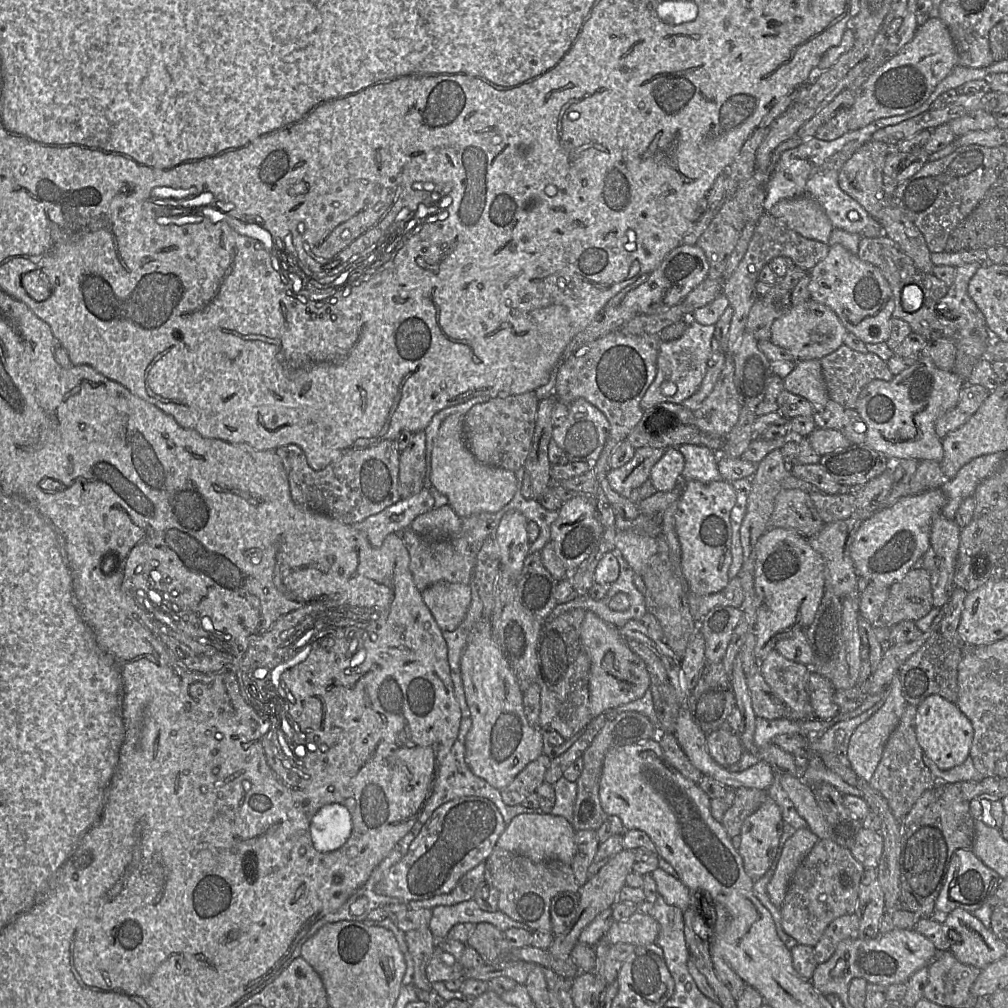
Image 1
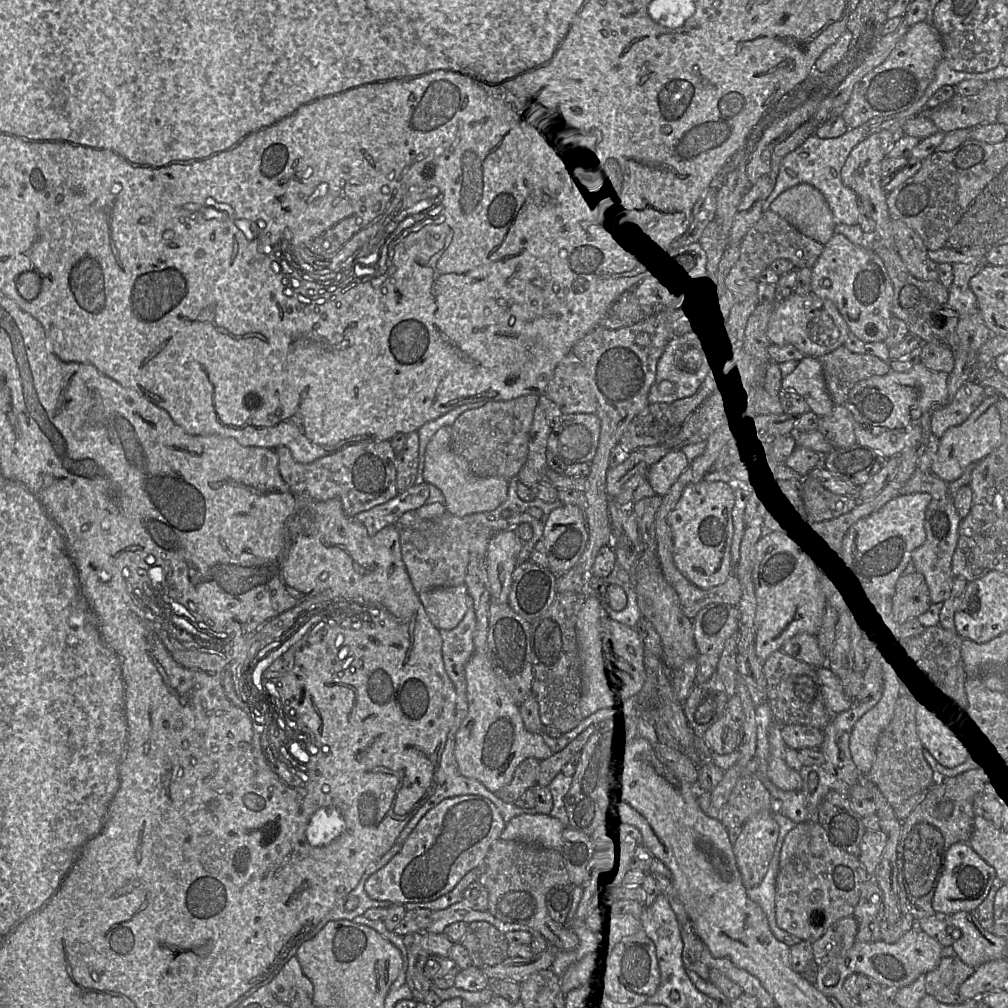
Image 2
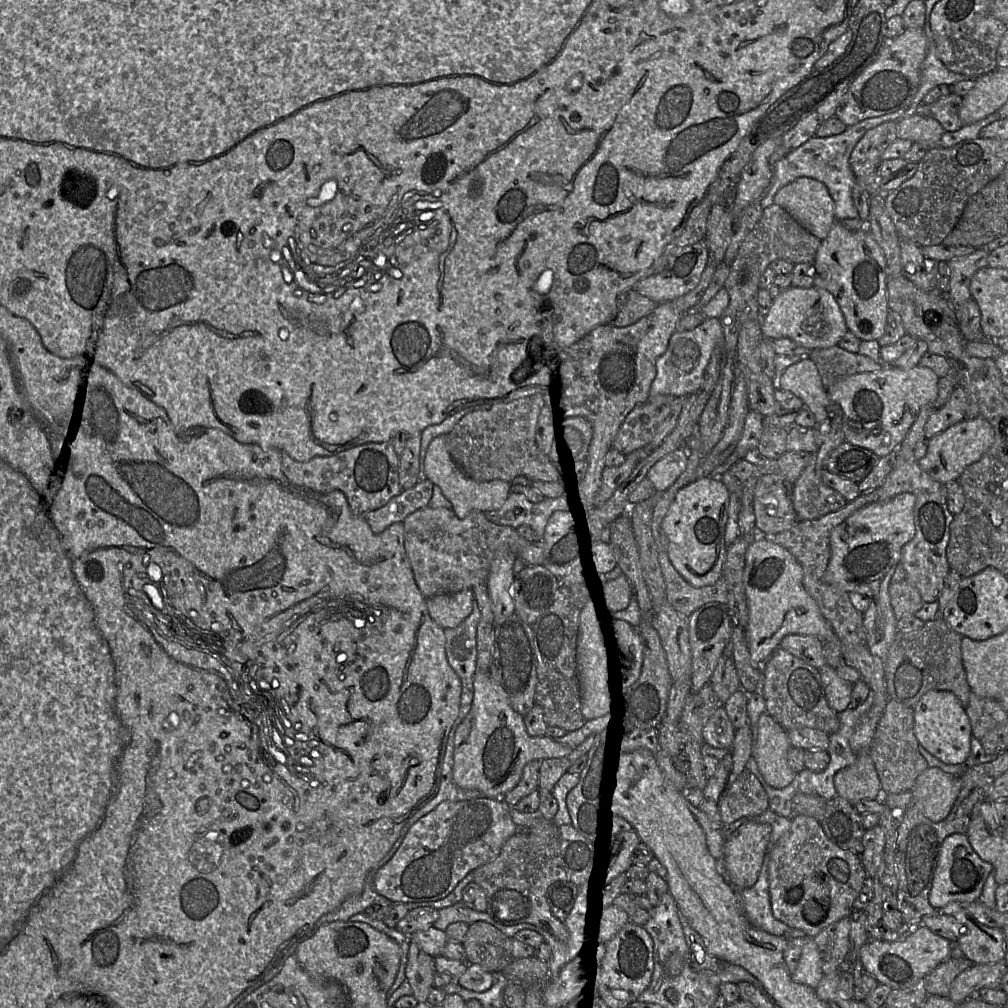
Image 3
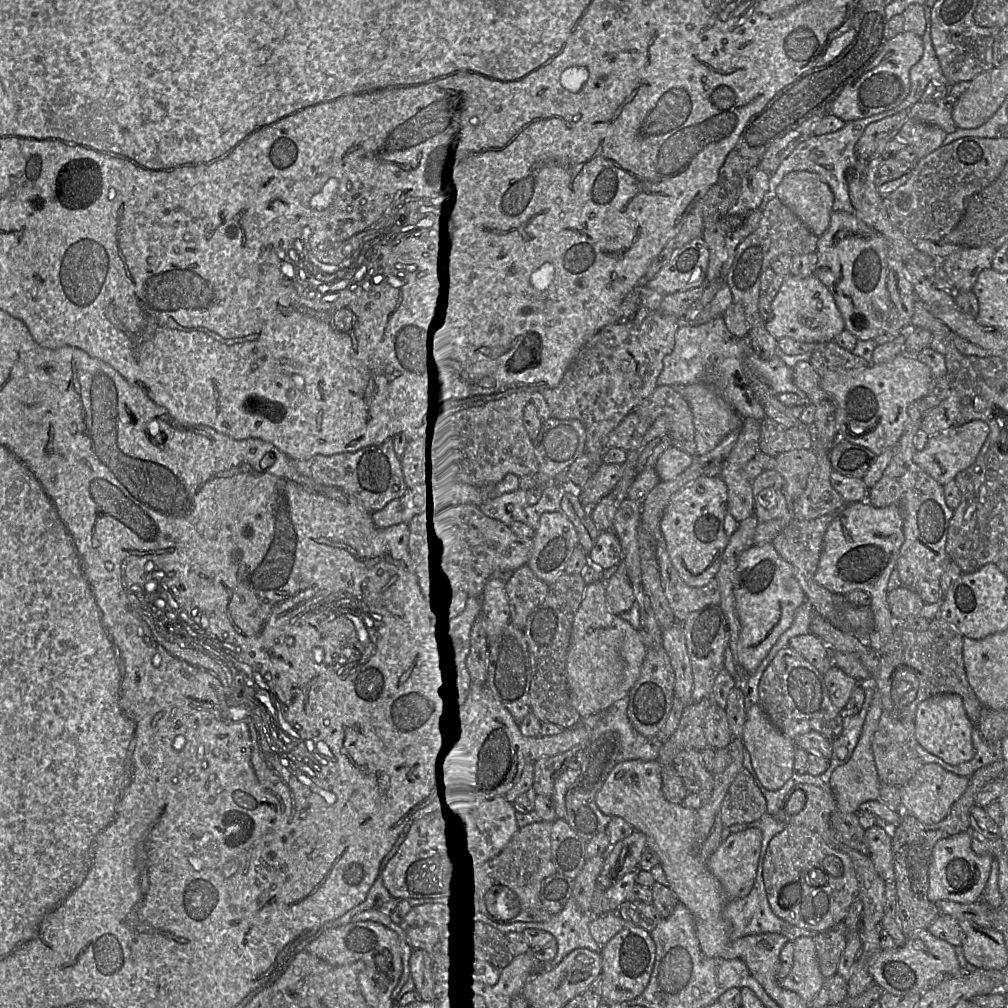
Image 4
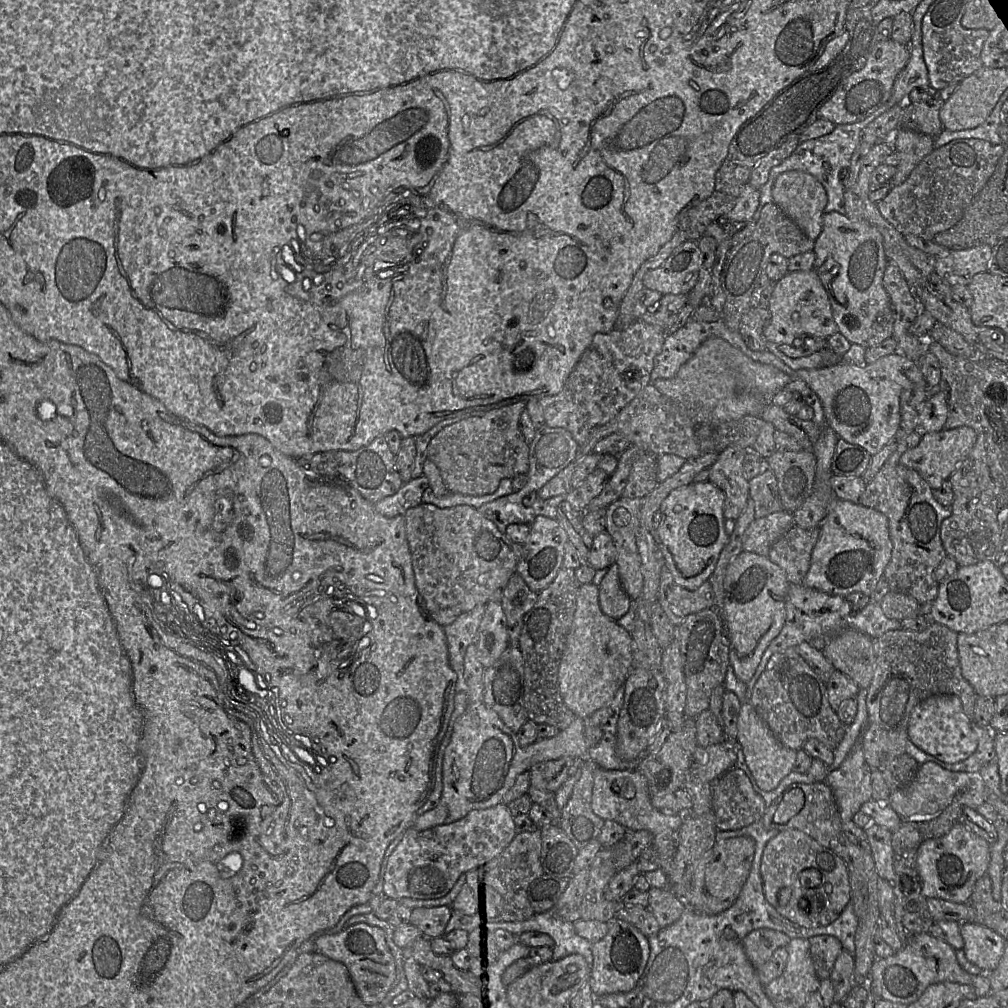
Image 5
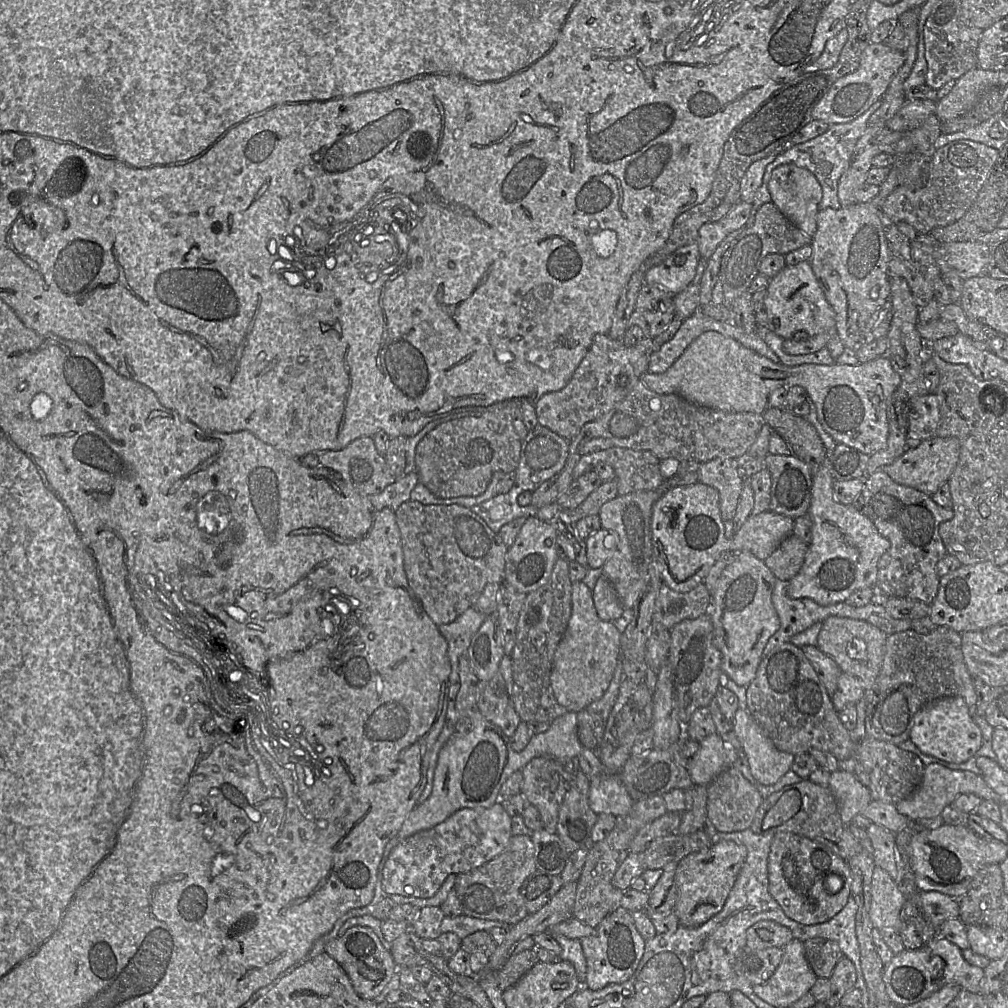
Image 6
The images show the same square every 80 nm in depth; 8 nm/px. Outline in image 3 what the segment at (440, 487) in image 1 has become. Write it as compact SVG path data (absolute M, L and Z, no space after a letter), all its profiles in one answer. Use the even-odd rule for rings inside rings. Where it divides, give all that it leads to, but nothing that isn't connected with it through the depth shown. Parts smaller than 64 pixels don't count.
M439 435L430 442L423 460L423 477L438 486L444 497L451 504L451 509L459 518L464 518L471 511L496 510L502 507L511 490L507 481L500 479L479 482L466 476L451 458L445 435Z

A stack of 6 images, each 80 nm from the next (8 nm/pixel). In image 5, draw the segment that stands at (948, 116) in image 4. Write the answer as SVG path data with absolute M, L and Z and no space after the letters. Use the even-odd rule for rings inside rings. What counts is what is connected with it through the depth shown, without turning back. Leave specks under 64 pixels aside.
M941 98L921 102L906 101L900 127L936 138L944 129L940 119L944 102Z

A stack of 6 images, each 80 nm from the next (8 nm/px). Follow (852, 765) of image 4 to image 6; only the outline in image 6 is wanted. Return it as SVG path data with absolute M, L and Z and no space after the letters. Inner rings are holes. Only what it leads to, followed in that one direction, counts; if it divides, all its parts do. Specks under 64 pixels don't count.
M832 772L829 786L839 801L842 821L848 826L873 801L870 789L854 773Z

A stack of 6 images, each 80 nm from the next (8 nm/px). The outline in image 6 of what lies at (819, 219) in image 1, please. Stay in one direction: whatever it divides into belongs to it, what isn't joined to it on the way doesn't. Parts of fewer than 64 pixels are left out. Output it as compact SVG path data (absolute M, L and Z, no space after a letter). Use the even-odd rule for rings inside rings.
M792 163L783 164L773 171L768 190L771 202L779 211L802 233L812 238L817 232L817 214L823 197L822 187L816 177L806 168Z

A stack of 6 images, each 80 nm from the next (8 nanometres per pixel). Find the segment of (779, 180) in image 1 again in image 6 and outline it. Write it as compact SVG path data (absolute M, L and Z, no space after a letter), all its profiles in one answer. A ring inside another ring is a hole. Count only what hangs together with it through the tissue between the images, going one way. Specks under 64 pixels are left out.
M878 99L867 111L853 121L848 123L832 124L825 133L804 143L794 144L779 154L777 158L766 167L762 184L755 195L751 217L747 225L753 224L756 216L756 208L761 207L768 200L771 202L771 197L768 191L771 174L778 166L783 164L792 163L799 167L806 168L816 177L823 191L823 197L819 203L819 210L824 210L829 207L833 209L841 208L842 205L838 197L839 180L843 173L848 169L855 156L855 146L859 138L867 129L868 120L881 105L882 99Z

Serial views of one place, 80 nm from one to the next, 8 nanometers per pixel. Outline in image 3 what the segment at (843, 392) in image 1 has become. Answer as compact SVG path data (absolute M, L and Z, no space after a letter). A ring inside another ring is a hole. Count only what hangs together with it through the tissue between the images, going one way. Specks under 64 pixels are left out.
M839 345L811 350L809 358L817 366L826 389L848 376L874 372L884 367L881 361L874 361L868 356L851 353Z

